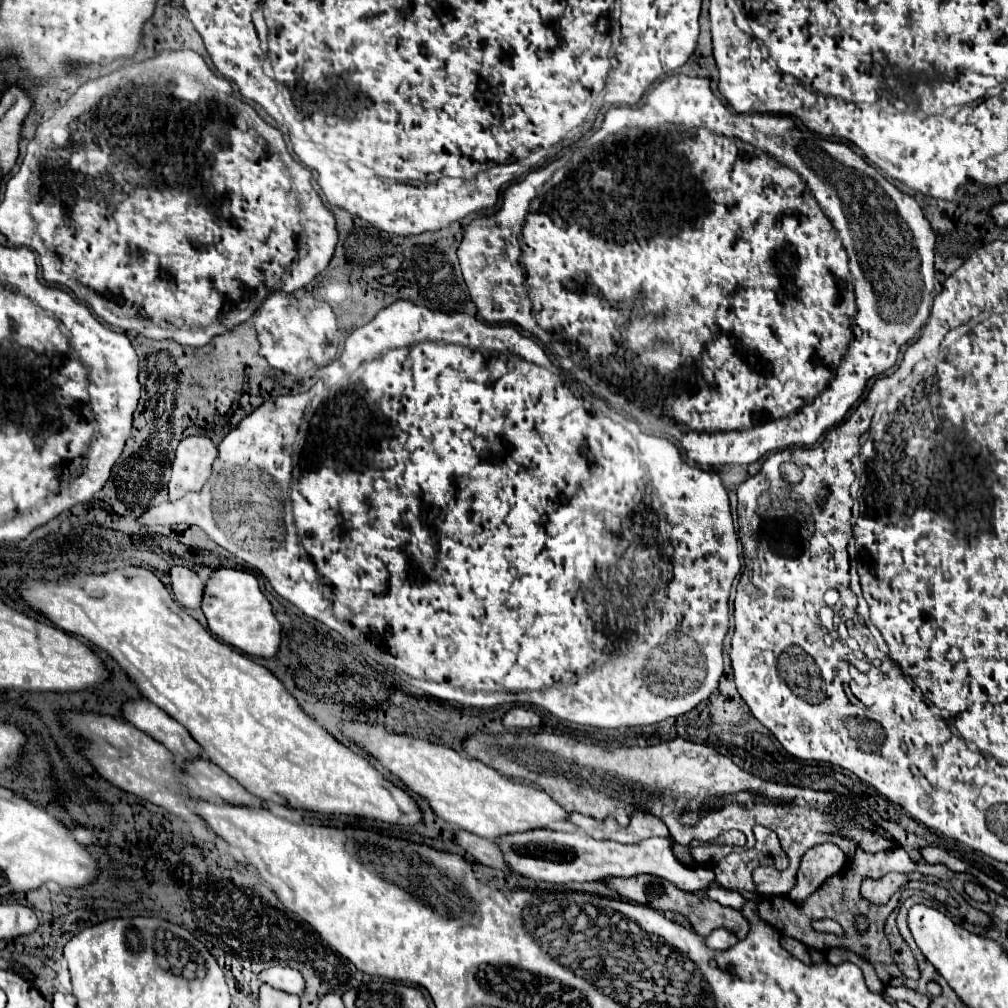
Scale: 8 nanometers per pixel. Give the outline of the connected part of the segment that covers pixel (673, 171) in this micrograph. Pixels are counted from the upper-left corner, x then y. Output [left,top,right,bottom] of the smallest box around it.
[457,74,935,469]

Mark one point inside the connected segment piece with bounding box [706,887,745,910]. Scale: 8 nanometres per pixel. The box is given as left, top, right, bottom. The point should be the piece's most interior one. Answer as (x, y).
(724, 896)

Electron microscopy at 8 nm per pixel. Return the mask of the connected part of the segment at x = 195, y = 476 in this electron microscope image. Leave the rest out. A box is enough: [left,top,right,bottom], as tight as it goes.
[169,436,217,502]

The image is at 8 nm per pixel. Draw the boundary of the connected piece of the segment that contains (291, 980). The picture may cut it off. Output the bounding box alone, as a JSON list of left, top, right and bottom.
[257,966,305,994]

